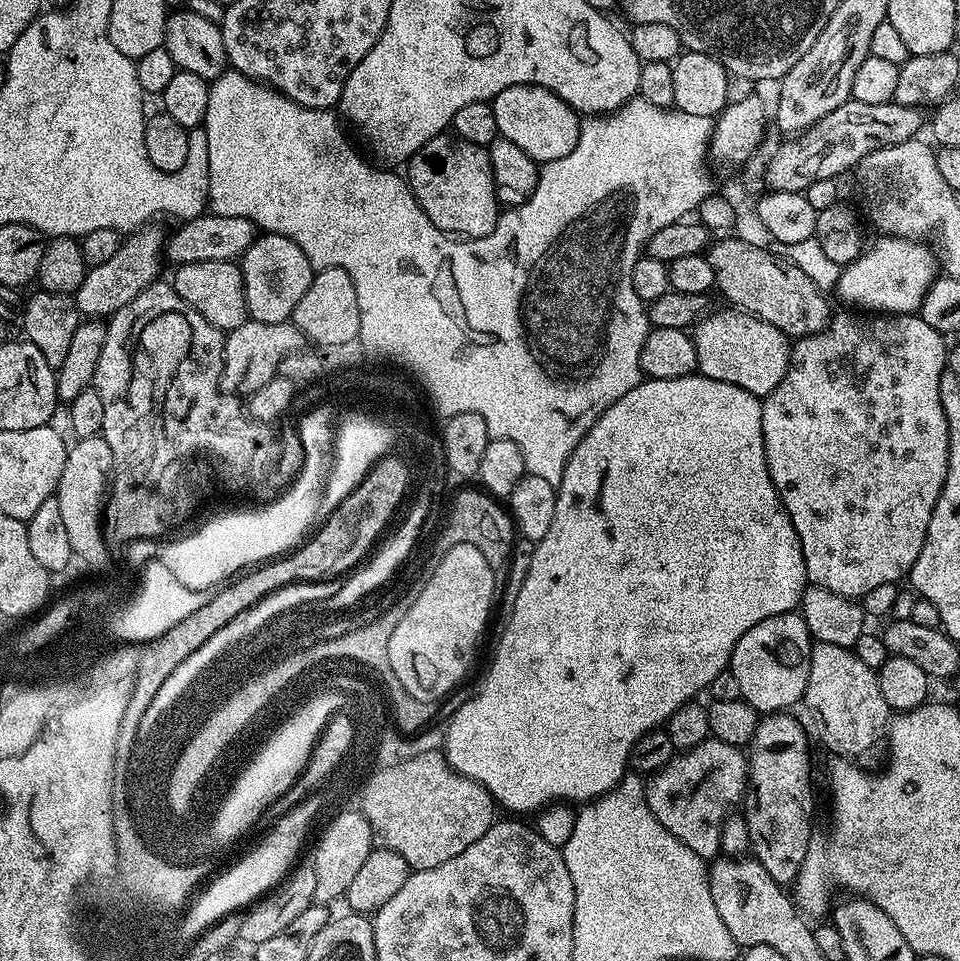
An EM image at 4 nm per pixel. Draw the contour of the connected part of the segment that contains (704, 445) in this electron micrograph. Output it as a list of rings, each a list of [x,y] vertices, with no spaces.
[[[699,374],[683,376],[682,378],[666,378],[665,380],[653,380],[645,378],[640,381],[630,394],[624,394],[604,411],[594,422],[594,426],[582,438],[582,442],[574,450],[574,454],[566,462],[566,470],[562,474],[562,482],[556,489],[556,505],[554,506],[554,519],[550,521],[550,530],[546,530],[546,538],[536,541],[534,550],[534,562],[530,562],[530,571],[526,573],[526,582],[522,585],[522,590],[518,593],[518,598],[514,601],[514,606],[507,613],[508,625],[504,628],[504,633],[500,636],[500,645],[496,648],[496,653],[492,656],[492,665],[488,668],[488,673],[484,676],[484,681],[480,684],[476,696],[472,696],[456,713],[452,716],[452,721],[448,724],[448,733],[445,731],[442,736],[442,755],[448,761],[448,765],[453,768],[458,775],[470,778],[484,787],[493,800],[505,813],[520,814],[516,812],[539,813],[548,807],[549,804],[557,802],[571,802],[580,806],[585,802],[595,802],[601,796],[605,796],[611,788],[616,788],[618,782],[629,771],[632,751],[638,741],[648,732],[653,732],[655,728],[667,725],[668,720],[682,705],[695,701],[700,691],[711,689],[714,678],[722,674],[732,663],[734,646],[738,646],[738,638],[750,630],[750,626],[758,626],[766,618],[774,618],[778,614],[797,611],[800,607],[800,599],[804,597],[805,588],[809,587],[810,581],[806,574],[806,562],[802,554],[802,542],[798,542],[798,534],[794,530],[794,522],[790,522],[790,514],[784,509],[784,504],[780,500],[780,493],[776,491],[774,482],[770,478],[770,470],[766,462],[764,453],[764,435],[762,434],[762,400],[761,397],[750,394],[730,382],[718,382],[714,378],[706,378]]]

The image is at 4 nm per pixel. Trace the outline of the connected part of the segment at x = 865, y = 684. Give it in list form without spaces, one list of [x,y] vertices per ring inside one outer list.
[[[819,642],[813,643],[812,653],[810,654],[810,678],[806,682],[806,690],[804,691],[803,703],[808,704],[810,711],[816,715],[816,720],[820,723],[820,728],[824,731],[824,744],[833,753],[831,754],[836,758],[860,758],[863,752],[868,752],[876,743],[881,743],[882,737],[887,733],[890,727],[890,709],[886,698],[882,698],[882,690],[878,690],[878,678],[876,672],[870,666],[866,666],[866,662],[862,662],[862,658],[858,658],[855,651],[850,648],[843,648],[842,646],[830,646],[829,644],[821,644]]]

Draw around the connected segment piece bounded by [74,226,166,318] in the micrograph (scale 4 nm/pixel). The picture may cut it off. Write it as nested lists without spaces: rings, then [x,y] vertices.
[[[145,226],[129,235],[123,241],[118,250],[118,254],[114,254],[114,258],[110,258],[107,262],[94,264],[89,267],[86,278],[82,282],[82,286],[78,286],[78,290],[74,293],[74,299],[81,317],[84,318],[111,318],[115,312],[122,310],[122,306],[126,306],[134,298],[138,298],[138,294],[142,294],[142,290],[146,290],[152,284],[157,283],[160,272],[160,260],[162,264],[162,253],[166,248],[165,233],[160,233],[158,229],[152,228],[156,226]]]

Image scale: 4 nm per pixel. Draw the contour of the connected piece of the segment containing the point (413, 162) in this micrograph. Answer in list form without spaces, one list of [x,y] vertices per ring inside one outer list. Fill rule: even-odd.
[[[441,134],[418,149],[407,161],[406,168],[406,179],[414,198],[434,226],[457,238],[470,240],[488,236],[496,229],[502,205],[496,199],[487,148]]]

